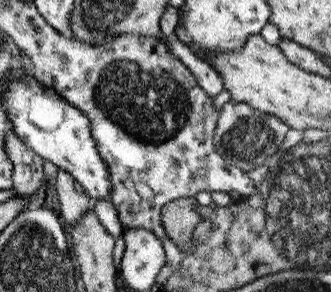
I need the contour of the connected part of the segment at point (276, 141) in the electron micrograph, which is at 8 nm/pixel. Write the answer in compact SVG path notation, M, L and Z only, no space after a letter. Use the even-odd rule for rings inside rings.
M227 101L218 112L218 119L213 135L215 152L225 164L249 172L256 166L262 166L283 142L288 126L276 116L265 114L243 102Z

